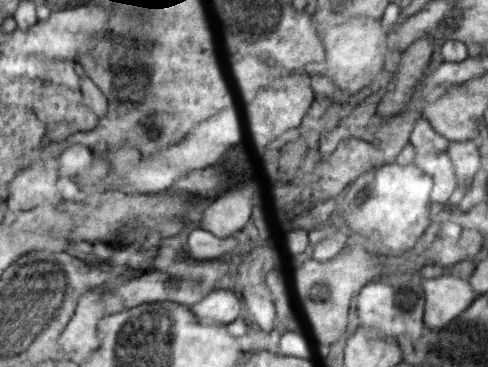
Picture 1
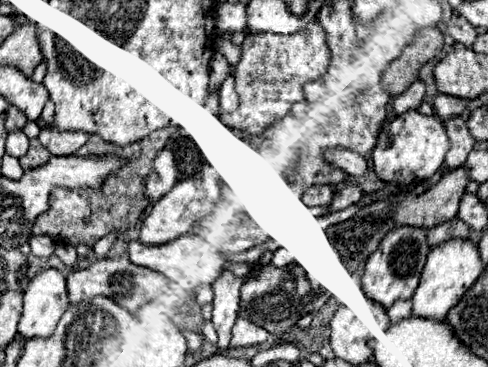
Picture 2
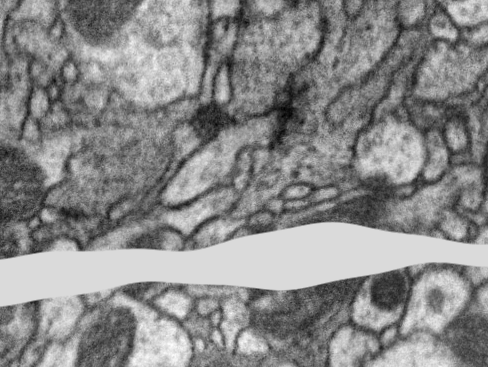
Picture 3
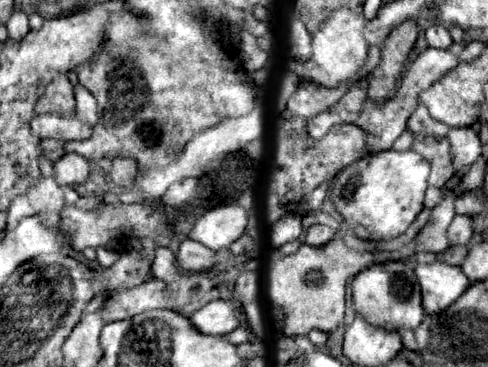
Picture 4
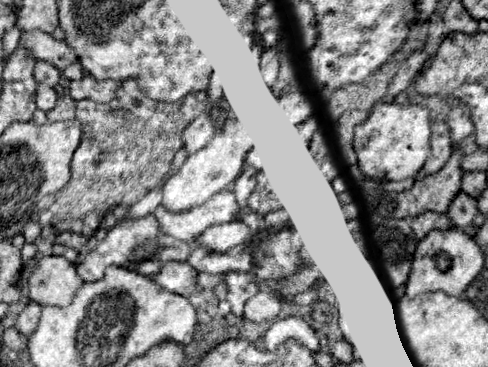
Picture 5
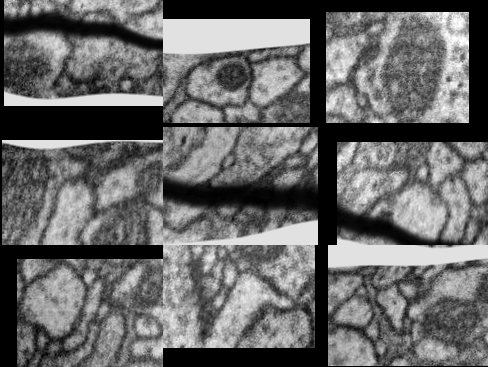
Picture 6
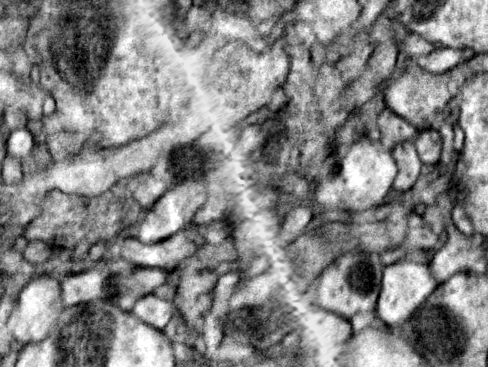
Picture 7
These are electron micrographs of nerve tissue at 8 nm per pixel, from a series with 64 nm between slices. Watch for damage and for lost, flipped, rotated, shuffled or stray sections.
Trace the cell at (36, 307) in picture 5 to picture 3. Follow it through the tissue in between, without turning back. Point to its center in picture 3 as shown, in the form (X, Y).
(32, 354)

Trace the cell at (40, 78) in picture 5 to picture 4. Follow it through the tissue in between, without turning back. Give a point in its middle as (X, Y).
(52, 149)

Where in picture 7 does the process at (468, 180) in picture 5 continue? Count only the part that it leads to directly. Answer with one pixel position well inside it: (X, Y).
(434, 218)

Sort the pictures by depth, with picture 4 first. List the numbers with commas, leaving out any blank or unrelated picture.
4, 1, 6, 7, 2, 3, 5

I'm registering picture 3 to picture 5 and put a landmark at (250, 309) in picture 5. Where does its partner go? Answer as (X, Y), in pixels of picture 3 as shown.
(242, 340)

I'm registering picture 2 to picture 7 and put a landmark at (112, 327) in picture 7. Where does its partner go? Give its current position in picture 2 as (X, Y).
(115, 330)

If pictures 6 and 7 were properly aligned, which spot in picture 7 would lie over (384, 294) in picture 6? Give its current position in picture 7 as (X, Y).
(181, 297)

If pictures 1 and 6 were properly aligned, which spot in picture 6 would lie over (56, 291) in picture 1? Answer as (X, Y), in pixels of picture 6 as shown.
(38, 185)

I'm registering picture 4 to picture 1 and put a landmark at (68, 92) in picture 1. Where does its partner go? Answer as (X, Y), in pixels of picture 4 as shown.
(62, 101)

